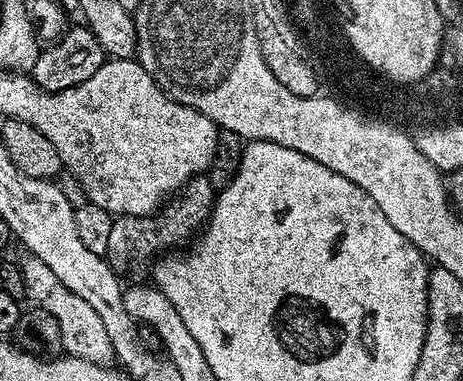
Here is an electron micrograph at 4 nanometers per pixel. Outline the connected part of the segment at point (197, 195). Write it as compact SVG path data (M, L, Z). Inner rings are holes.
M200 174L184 184L174 199L162 209L161 214L114 217L109 230L109 250L105 257L107 263L119 274L128 272L135 276L146 268L148 271L149 265L160 254L178 249L182 240L190 241L211 219L211 209L215 206L217 188L207 178Z

